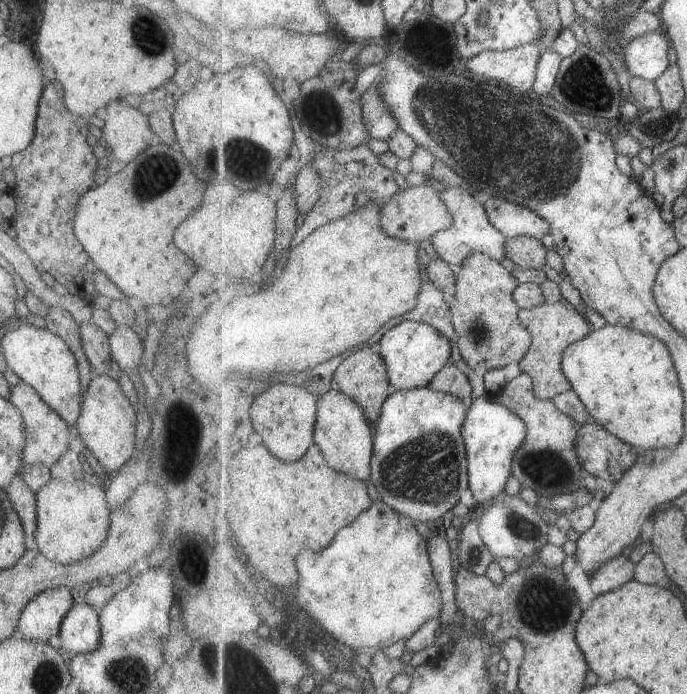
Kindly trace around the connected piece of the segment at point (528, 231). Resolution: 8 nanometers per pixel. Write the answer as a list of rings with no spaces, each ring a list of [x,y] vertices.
[[[491,196],[485,202],[485,208],[493,226],[508,239],[523,235],[541,239],[550,234],[549,222],[523,204],[514,203],[500,196]]]

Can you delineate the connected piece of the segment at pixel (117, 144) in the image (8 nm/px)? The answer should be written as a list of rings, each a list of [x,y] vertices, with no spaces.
[[[123,100],[108,102],[105,112],[101,134],[111,154],[125,164],[145,150],[154,138],[148,118]]]

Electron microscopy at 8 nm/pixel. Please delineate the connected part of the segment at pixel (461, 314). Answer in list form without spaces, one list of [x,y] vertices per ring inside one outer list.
[[[473,253],[456,269],[456,304],[451,306],[452,321],[459,335],[459,348],[470,368],[480,375],[491,369],[520,362],[529,352],[532,334],[520,319],[520,306],[514,294],[520,280],[503,268],[497,259],[483,253]]]

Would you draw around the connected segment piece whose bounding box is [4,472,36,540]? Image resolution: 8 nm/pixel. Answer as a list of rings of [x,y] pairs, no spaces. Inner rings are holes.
[[[21,472],[4,488],[15,514],[19,517],[25,536],[33,540],[36,529],[36,498],[25,484]]]

